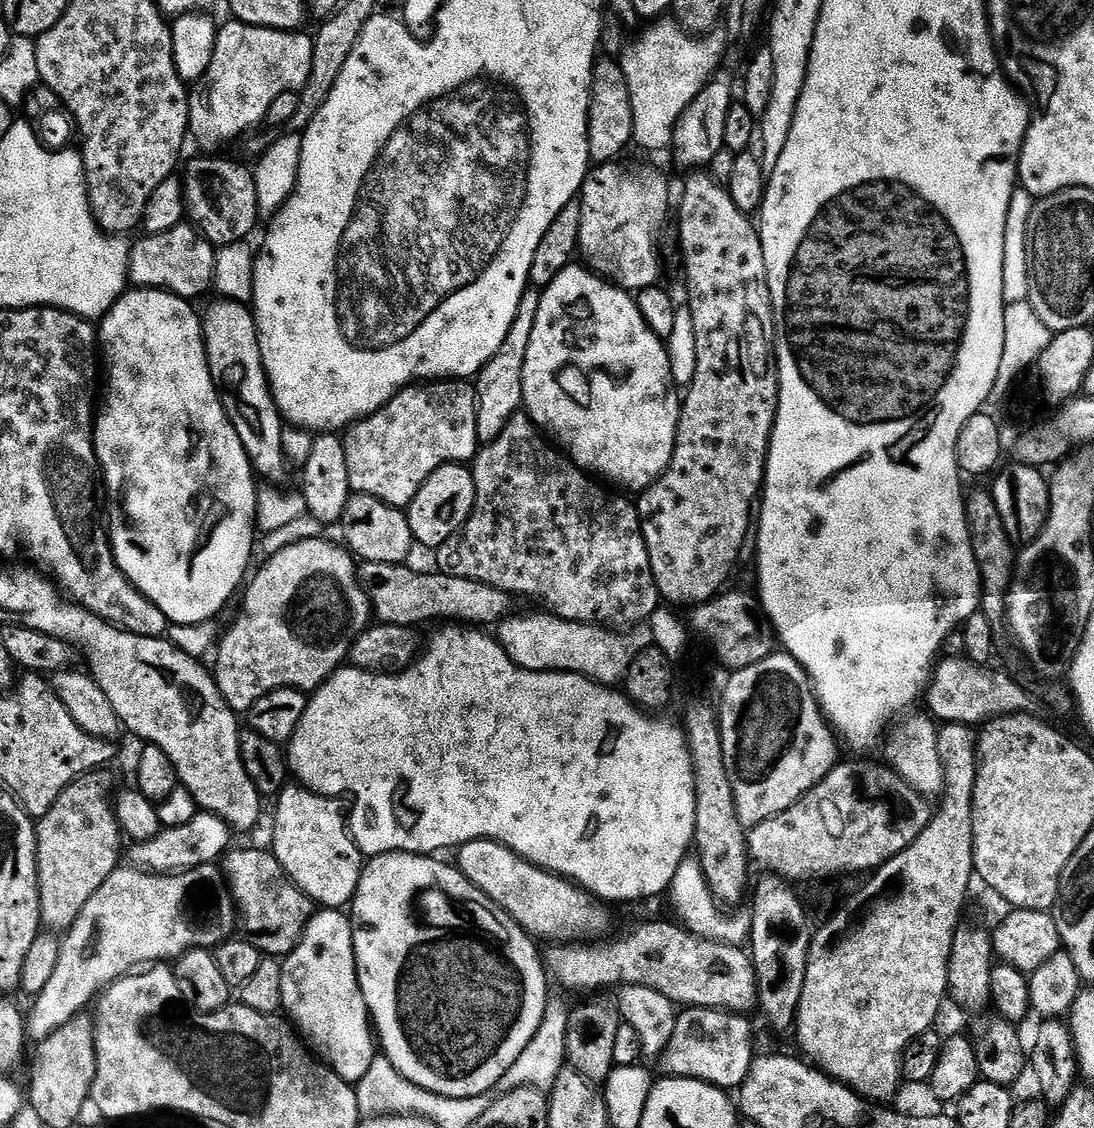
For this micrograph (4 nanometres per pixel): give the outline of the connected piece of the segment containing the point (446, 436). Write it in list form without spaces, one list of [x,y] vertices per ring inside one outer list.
[[[449,378],[401,388],[373,416],[351,425],[346,435],[342,441],[351,491],[365,496],[376,496],[390,506],[407,509],[414,494],[422,490],[426,478],[430,478],[434,470],[444,464],[464,464],[475,457],[481,443],[476,417],[476,385],[464,378]]]

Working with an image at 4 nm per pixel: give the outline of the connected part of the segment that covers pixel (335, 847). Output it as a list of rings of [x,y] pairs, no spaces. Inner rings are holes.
[[[288,784],[284,786],[288,792],[288,804],[284,804],[284,812],[274,812],[272,816],[272,845],[270,850],[276,860],[284,868],[284,872],[291,880],[305,893],[313,903],[326,910],[340,910],[347,907],[356,897],[357,888],[361,882],[361,874],[356,872],[356,864],[344,864],[344,860],[348,860],[348,856],[356,856],[356,860],[363,857],[361,849],[352,852],[356,844],[353,837],[348,840],[340,840],[340,836],[336,836],[336,828],[340,828],[340,832],[344,832],[347,836],[350,832],[348,823],[348,814],[341,799],[331,797],[328,804],[324,804],[324,812],[328,812],[328,816],[320,816],[320,799],[322,795],[318,795],[316,800],[312,800],[312,791],[308,796],[300,796],[300,800],[296,800],[296,796],[292,796],[292,792],[302,792],[306,787],[301,784]],[[336,802],[336,816],[340,816],[340,820],[336,820],[336,816],[332,816],[332,804]]]

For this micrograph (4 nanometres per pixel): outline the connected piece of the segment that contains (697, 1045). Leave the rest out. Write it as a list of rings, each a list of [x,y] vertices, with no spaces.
[[[688,1008],[676,1018],[674,1034],[662,1053],[669,1077],[705,1080],[717,1088],[739,1089],[754,1059],[754,1033],[747,1015],[736,1010],[718,1008]]]

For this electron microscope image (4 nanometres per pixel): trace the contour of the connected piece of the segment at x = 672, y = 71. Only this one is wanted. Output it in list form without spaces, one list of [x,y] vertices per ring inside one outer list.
[[[656,18],[636,41],[629,43],[620,56],[620,69],[626,74],[626,82],[630,90],[630,106],[634,114],[632,139],[635,147],[645,148],[648,152],[660,152],[672,143],[672,132],[680,116],[694,102],[696,95],[703,90],[708,81],[717,75],[716,63],[720,60],[720,52],[716,49],[715,35],[708,34],[703,38],[685,32],[681,24],[672,18]]]

